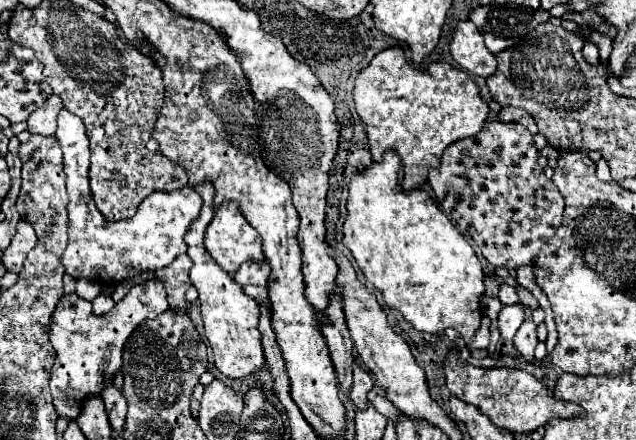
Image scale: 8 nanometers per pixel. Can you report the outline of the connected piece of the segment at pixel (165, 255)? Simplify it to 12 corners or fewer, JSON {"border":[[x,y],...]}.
{"border":[[61,109],[69,195],[65,273],[101,285],[163,269],[203,199],[157,191],[105,221],[83,121]]}

